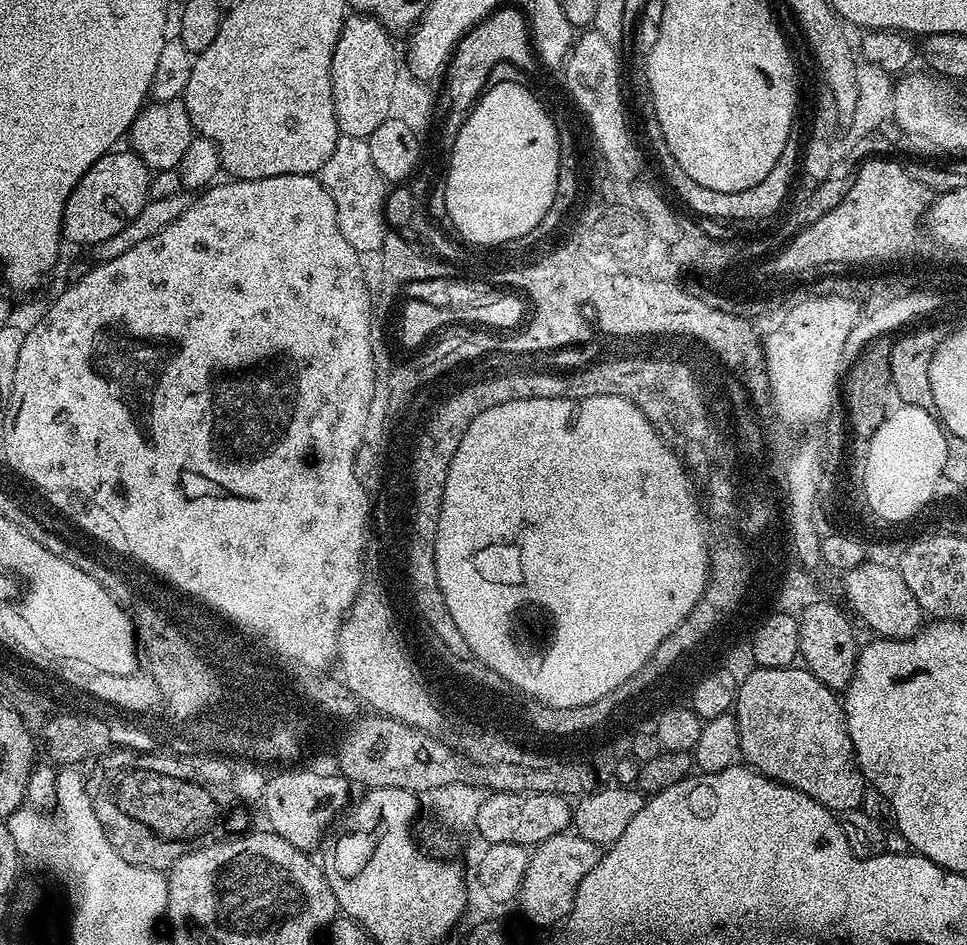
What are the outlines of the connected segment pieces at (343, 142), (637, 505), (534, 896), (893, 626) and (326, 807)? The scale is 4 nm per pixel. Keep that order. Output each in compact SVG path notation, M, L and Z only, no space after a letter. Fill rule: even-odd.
M340 135L330 158L326 158L326 162L320 167L318 179L334 202L342 238L346 238L346 242L350 242L350 246L358 254L379 253L384 236L390 232L384 218L390 184L382 174L378 174L367 139Z
M526 398L518 402L502 402L502 406L482 410L482 414L478 414L478 418L474 418L466 428L468 436L463 437L462 442L458 442L458 450L454 450L452 476L447 479L438 514L436 565L439 570L439 599L450 606L462 635L472 639L476 652L481 652L493 668L501 672L505 685L512 682L521 684L527 692L546 700L546 706L563 710L598 702L602 694L610 694L610 690L622 686L622 682L630 679L650 659L667 633L687 618L692 609L692 599L700 594L702 580L697 566L702 552L702 521L700 511L694 508L683 471L670 459L668 452L662 450L662 445L654 442L652 428L643 425L636 411L629 410L628 404L623 404L618 398ZM529 602L550 606L560 623L556 628L556 644L551 644L544 651L522 650L510 643L506 634L511 612L516 612L519 604Z
M575 831L559 832L554 838L546 838L531 849L525 876L521 880L518 903L524 916L532 924L556 924L567 921L578 886L603 856L601 845L586 842Z
M865 560L846 570L842 577L842 591L850 604L849 609L883 639L908 639L915 636L924 624L924 613L909 590L897 567L882 562Z
M274 775L263 781L262 786L265 787L264 812L268 815L267 827L286 838L286 842L290 842L295 848L305 850L312 850L312 847L323 838L324 831L331 826L332 819L334 824L349 803L350 784L343 776L329 778L312 775Z

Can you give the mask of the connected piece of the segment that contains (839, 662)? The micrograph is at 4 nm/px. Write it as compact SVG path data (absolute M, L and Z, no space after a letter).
M828 600L820 601L816 605L810 605L800 613L800 655L803 667L813 672L827 688L843 690L852 680L856 669L856 657L858 655L858 643L856 644L856 632L852 629L849 613L832 604Z

